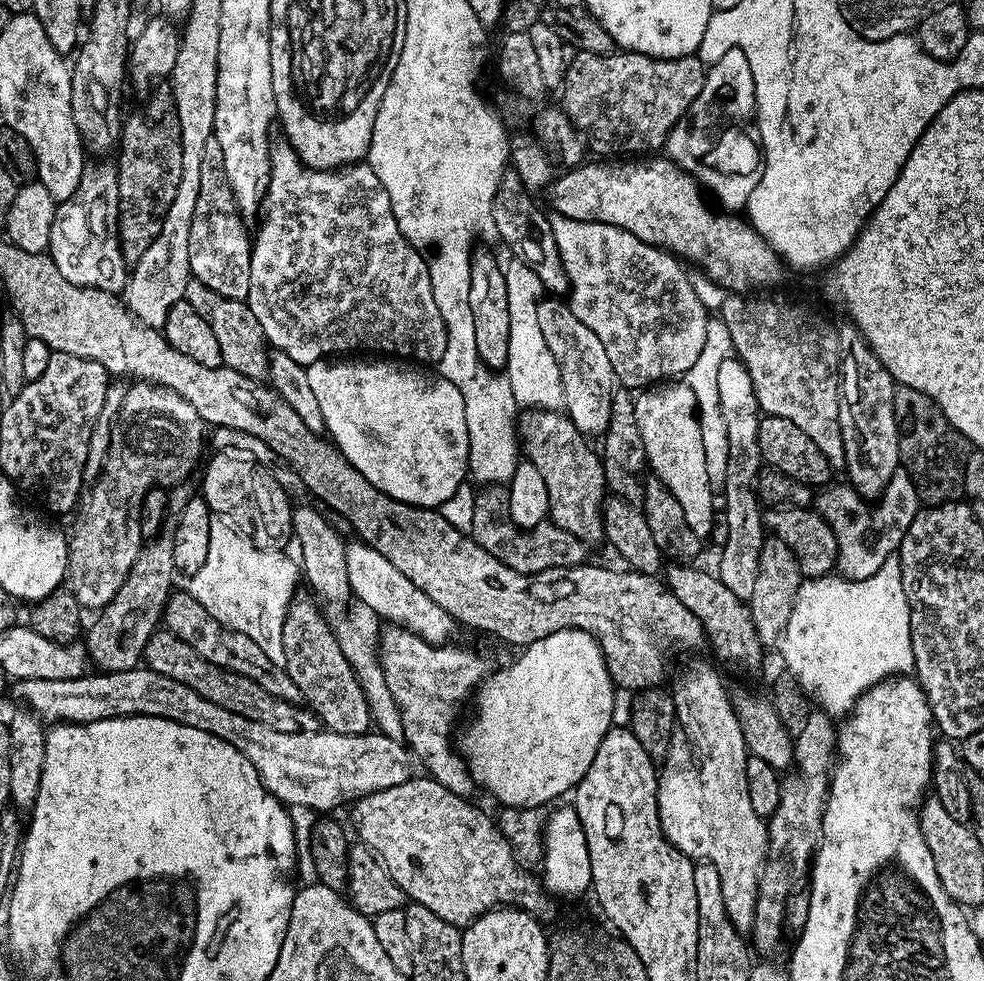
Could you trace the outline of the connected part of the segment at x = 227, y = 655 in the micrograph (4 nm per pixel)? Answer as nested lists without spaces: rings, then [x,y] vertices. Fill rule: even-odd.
[[[188,591],[172,592],[164,608],[162,624],[167,631],[182,638],[182,642],[194,646],[194,650],[198,650],[198,654],[202,654],[206,662],[214,662],[214,666],[222,666],[229,672],[237,672],[258,682],[258,686],[262,686],[266,694],[274,694],[274,698],[282,698],[291,704],[296,704],[301,699],[298,686],[294,686],[284,664],[270,662],[270,658],[266,658],[266,650],[262,650],[262,646],[258,646],[254,638],[218,623]]]

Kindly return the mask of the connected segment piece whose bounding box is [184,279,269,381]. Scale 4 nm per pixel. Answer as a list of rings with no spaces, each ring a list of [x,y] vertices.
[[[189,279],[184,299],[209,323],[210,330],[221,347],[223,367],[234,369],[238,374],[258,381],[263,381],[269,375],[268,343],[260,322],[245,301],[222,298],[222,294],[215,293],[194,279]]]

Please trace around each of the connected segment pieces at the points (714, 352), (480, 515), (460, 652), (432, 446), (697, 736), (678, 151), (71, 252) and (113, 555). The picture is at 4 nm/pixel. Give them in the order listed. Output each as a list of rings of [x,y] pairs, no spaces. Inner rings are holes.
[[[719,318],[709,319],[706,326],[706,343],[702,345],[702,354],[698,354],[698,362],[690,366],[686,373],[686,382],[690,390],[694,390],[696,410],[702,430],[702,450],[706,454],[706,475],[710,477],[710,486],[713,490],[723,489],[726,482],[726,462],[728,461],[728,443],[726,442],[726,422],[720,413],[720,395],[718,386],[722,382],[720,371],[728,359],[733,359],[732,339],[726,326]]]
[[[485,484],[485,485],[483,485],[483,487],[481,487],[479,489],[479,491],[477,491],[475,493],[475,496],[473,498],[473,502],[474,502],[473,524],[472,524],[472,531],[470,533],[472,539],[475,540],[476,543],[482,545],[482,547],[485,548],[487,552],[489,552],[490,554],[494,554],[494,558],[498,558],[499,560],[501,560],[502,563],[505,564],[506,566],[510,566],[511,568],[513,568],[514,570],[518,570],[519,572],[526,572],[526,573],[529,573],[529,574],[535,574],[537,572],[541,572],[542,570],[546,570],[547,568],[562,568],[562,567],[565,567],[569,564],[583,564],[583,563],[585,563],[585,560],[586,560],[586,556],[584,556],[584,548],[586,548],[585,541],[578,539],[577,536],[575,536],[574,534],[570,534],[569,532],[560,532],[559,536],[558,536],[558,529],[557,529],[555,524],[553,524],[551,522],[548,522],[548,523],[545,523],[543,526],[541,526],[539,528],[525,528],[525,529],[523,529],[523,528],[516,527],[516,525],[513,524],[512,521],[509,520],[509,518],[508,518],[508,515],[510,514],[510,502],[508,501],[508,489],[507,489],[507,487],[505,487],[505,485],[503,485],[503,484]],[[555,536],[558,536],[558,538],[560,538],[560,548],[552,548],[552,539],[554,539]]]
[[[388,626],[383,629],[381,638],[380,638],[380,648],[379,648],[379,659],[380,659],[380,669],[384,672],[384,678],[386,680],[386,686],[390,690],[390,694],[393,695],[393,702],[396,703],[396,708],[400,712],[400,718],[402,722],[402,726],[404,727],[404,739],[403,743],[407,745],[410,749],[411,755],[413,757],[418,758],[420,756],[420,760],[424,763],[423,771],[427,773],[427,775],[431,776],[433,780],[437,780],[442,784],[442,786],[446,786],[446,790],[450,790],[454,794],[458,796],[463,796],[465,798],[471,797],[473,794],[472,788],[474,789],[474,781],[472,779],[472,775],[468,773],[468,765],[463,756],[460,755],[459,751],[454,747],[454,736],[452,740],[452,723],[456,720],[456,715],[460,712],[460,707],[463,706],[464,703],[469,703],[470,697],[479,689],[482,681],[489,675],[490,667],[488,668],[488,664],[483,660],[482,657],[479,656],[478,653],[475,652],[472,648],[459,648],[458,645],[452,644],[453,642],[445,642],[441,645],[431,644],[430,642],[426,642],[421,636],[418,634],[414,634],[408,628],[400,628],[397,626]]]
[[[327,358],[316,361],[307,367],[311,389],[318,398],[319,409],[325,419],[327,435],[333,444],[339,448],[341,454],[362,473],[379,492],[390,494],[390,498],[401,500],[407,504],[416,504],[419,508],[439,509],[440,504],[446,502],[458,490],[460,484],[465,483],[469,475],[468,447],[470,441],[466,430],[466,406],[462,394],[458,394],[458,386],[439,374],[430,374],[420,366],[413,366],[399,358],[368,358],[372,360],[354,360],[358,358]]]
[[[708,664],[690,665],[677,678],[676,685],[671,685],[670,691],[676,707],[676,728],[672,731],[668,755],[664,757],[658,772],[656,801],[660,829],[682,855],[716,867],[718,878],[722,878],[722,902],[726,902],[726,914],[737,932],[744,934],[754,922],[760,869],[768,852],[768,826],[765,817],[754,814],[750,806],[750,793],[746,791],[746,762],[750,753],[742,726],[732,707],[730,692],[724,689],[719,674]]]
[[[726,50],[718,62],[707,65],[702,94],[694,98],[690,110],[672,127],[666,156],[701,189],[712,184],[722,207],[743,209],[747,205],[764,173],[764,157],[756,124],[754,74],[750,74],[750,62],[742,50]]]
[[[115,163],[96,164],[85,167],[78,190],[70,198],[59,201],[54,214],[54,226],[50,226],[50,242],[47,253],[54,266],[69,282],[83,288],[97,288],[103,292],[123,293],[128,287],[130,275],[129,261],[125,260],[120,249],[120,195]]]
[[[136,382],[129,387],[122,402],[122,410],[116,415],[116,423],[112,425],[108,457],[99,476],[91,481],[92,493],[89,496],[87,493],[86,503],[83,505],[84,524],[78,525],[76,533],[71,533],[70,536],[70,590],[78,598],[81,609],[101,610],[122,589],[142,547],[140,508],[144,505],[146,494],[151,488],[159,486],[168,490],[173,486],[183,485],[188,480],[186,478],[191,474],[192,467],[200,456],[200,447],[204,444],[204,431],[206,425],[198,410],[194,410],[194,406],[190,406],[190,402],[186,402],[186,398],[182,398],[174,390],[147,382]]]

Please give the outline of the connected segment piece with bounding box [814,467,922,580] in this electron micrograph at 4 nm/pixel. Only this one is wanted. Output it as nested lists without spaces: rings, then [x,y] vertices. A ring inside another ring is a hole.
[[[901,467],[897,468],[884,493],[873,504],[856,493],[847,482],[833,483],[821,492],[824,493],[815,497],[814,508],[834,532],[837,539],[835,571],[846,580],[865,580],[878,574],[886,558],[897,555],[906,530],[910,530],[910,522],[914,522],[922,510],[914,482],[910,482],[910,474]]]

